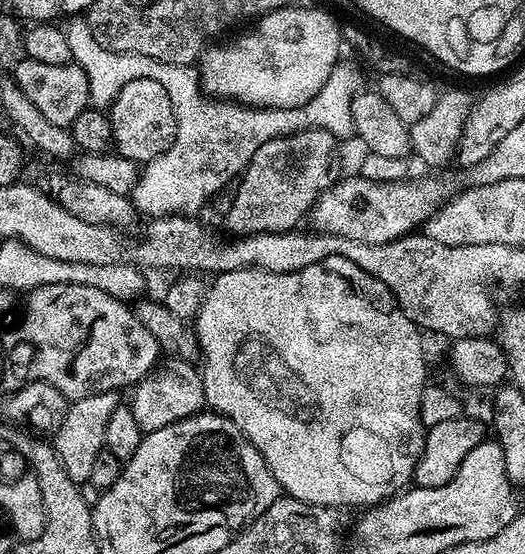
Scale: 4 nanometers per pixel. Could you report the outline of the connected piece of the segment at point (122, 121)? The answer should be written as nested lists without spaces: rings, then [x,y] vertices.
[[[130,79],[115,92],[110,110],[112,120],[112,141],[115,154],[133,159],[141,165],[157,159],[176,139],[176,114],[170,101],[170,93],[149,79]]]

